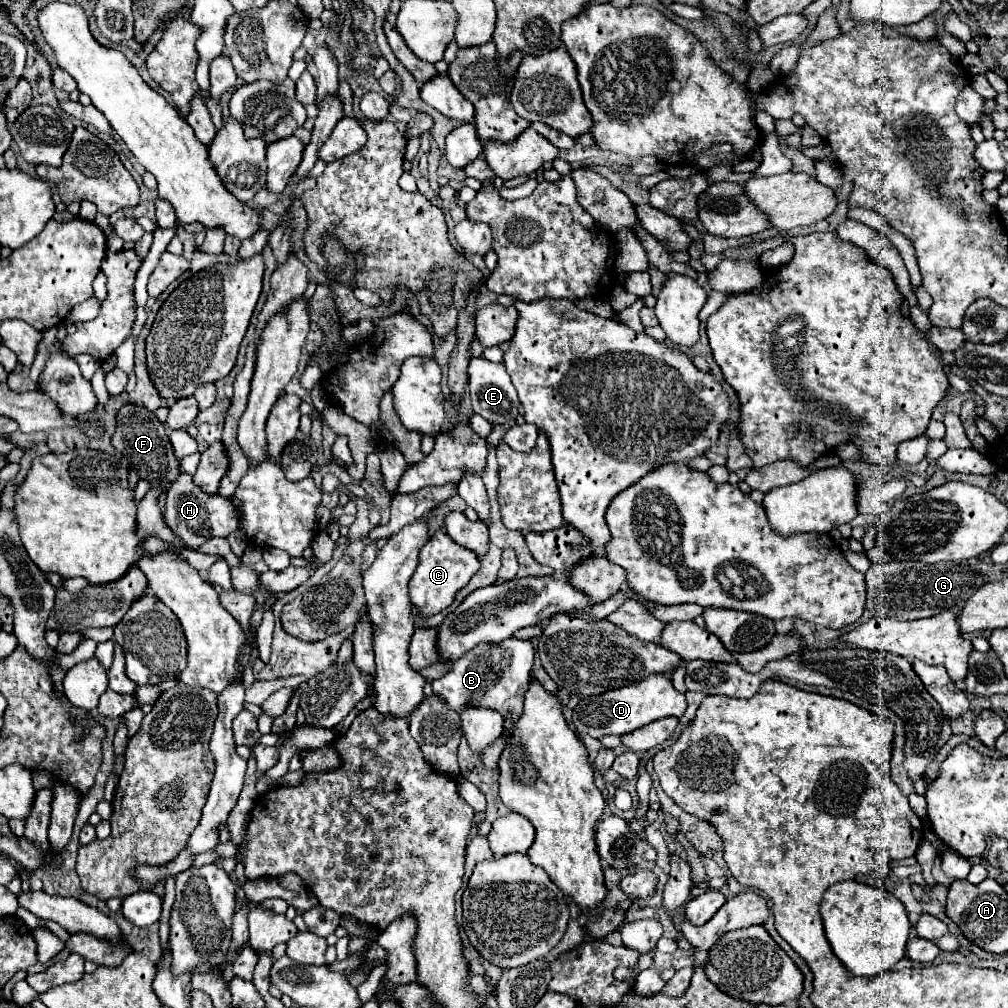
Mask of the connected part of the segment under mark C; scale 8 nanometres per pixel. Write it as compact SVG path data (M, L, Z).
M439 530L419 552L419 564L409 580L409 600L423 618L439 614L441 610L453 604L455 594L471 580L471 576L477 570L479 570L477 556L471 550L455 544L447 532Z

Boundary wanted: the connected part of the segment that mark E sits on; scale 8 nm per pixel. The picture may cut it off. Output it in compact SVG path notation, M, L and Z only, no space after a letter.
M483 356L471 358L469 396L473 412L493 424L513 424L519 416L517 390L503 364L493 364Z

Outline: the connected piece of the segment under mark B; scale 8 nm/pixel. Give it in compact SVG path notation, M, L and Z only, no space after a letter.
M507 638L499 644L479 644L459 658L453 668L431 682L433 692L443 696L455 712L463 712L469 704L481 704L487 708L497 708L501 714L517 718L523 708L523 696L531 682L531 670L535 660L535 648L529 640Z

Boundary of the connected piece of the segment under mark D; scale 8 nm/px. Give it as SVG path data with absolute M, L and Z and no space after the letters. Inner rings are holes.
M649 674L649 678L643 678L641 682L609 690L599 696L581 698L581 702L573 710L573 724L577 732L599 738L603 734L627 734L653 720L667 716L681 718L685 710L687 710L685 694L675 690L669 674Z

